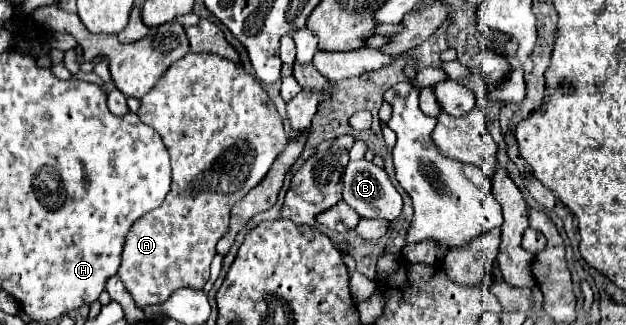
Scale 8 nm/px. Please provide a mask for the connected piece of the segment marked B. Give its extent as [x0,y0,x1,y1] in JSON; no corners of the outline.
[344,160,402,220]

